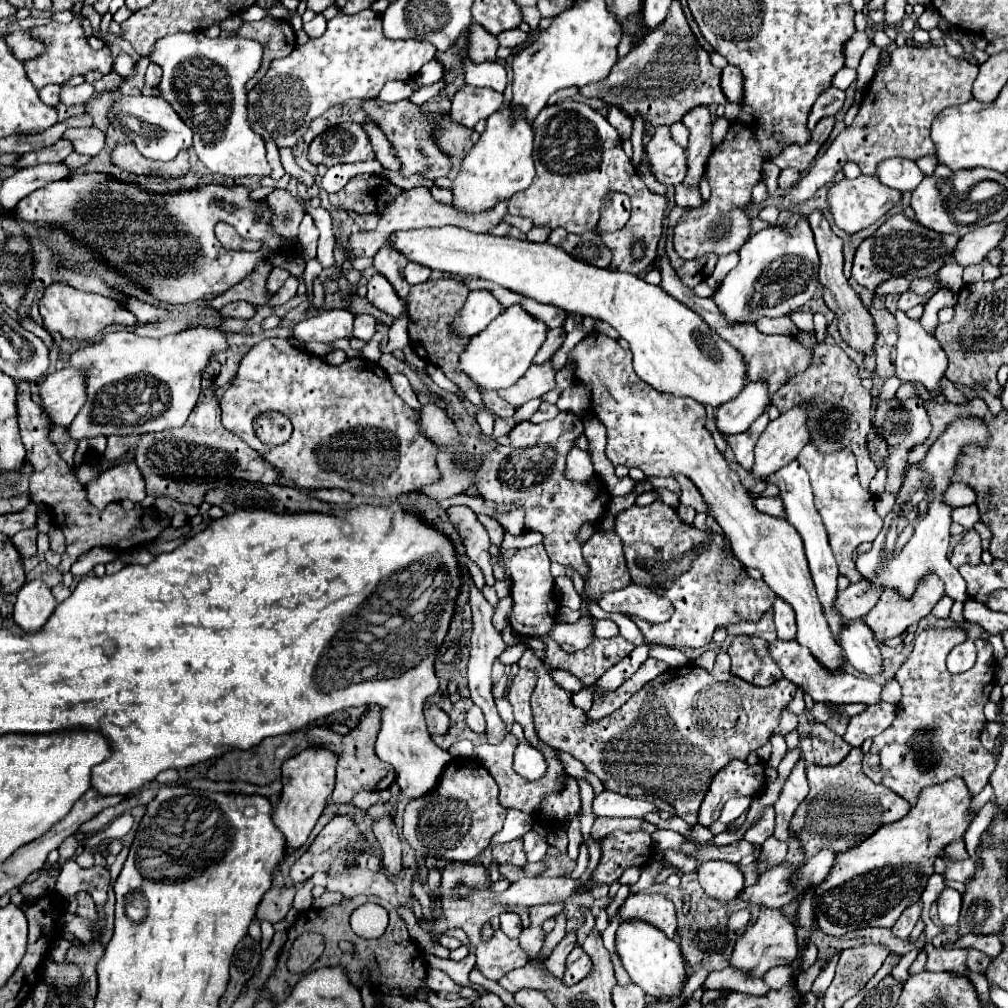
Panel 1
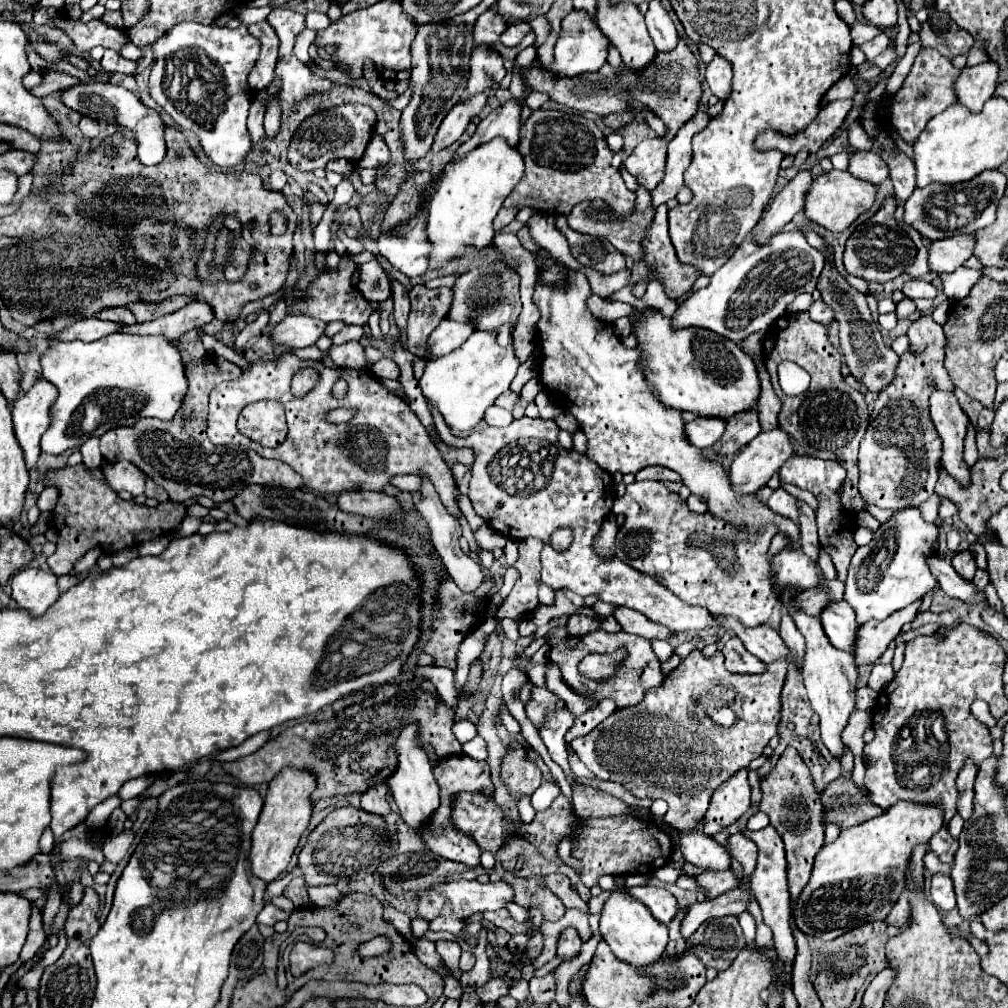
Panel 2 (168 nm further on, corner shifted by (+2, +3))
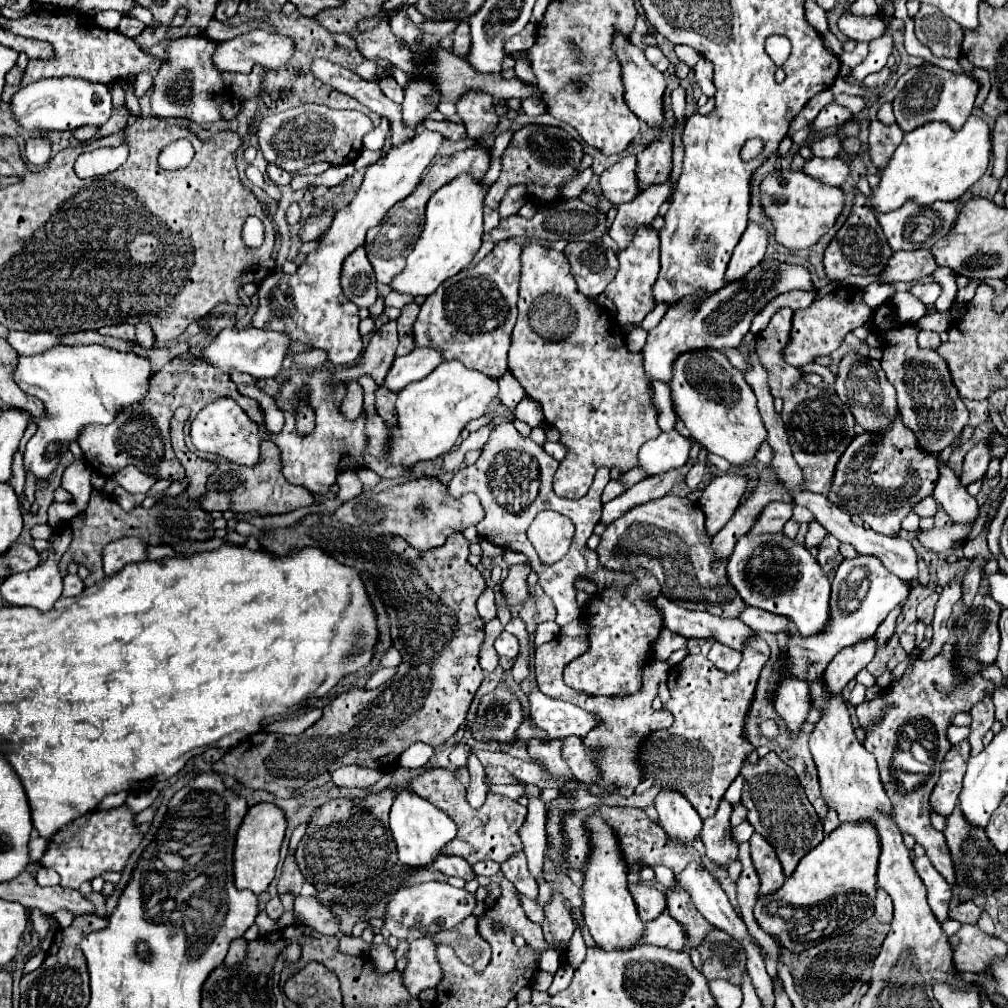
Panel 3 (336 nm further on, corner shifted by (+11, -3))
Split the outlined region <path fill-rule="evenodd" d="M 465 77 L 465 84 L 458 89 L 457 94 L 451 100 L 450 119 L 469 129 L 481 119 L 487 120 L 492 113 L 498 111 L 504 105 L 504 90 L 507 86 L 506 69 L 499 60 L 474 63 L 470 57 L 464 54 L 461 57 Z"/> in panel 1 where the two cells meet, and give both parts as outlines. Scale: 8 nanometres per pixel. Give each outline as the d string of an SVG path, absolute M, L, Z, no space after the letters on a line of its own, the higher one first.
M466 54L461 57L461 60L465 84L489 88L499 92L505 90L507 86L507 70L501 65L499 60L474 63Z
M464 84L451 100L450 119L469 129L504 105L504 92Z

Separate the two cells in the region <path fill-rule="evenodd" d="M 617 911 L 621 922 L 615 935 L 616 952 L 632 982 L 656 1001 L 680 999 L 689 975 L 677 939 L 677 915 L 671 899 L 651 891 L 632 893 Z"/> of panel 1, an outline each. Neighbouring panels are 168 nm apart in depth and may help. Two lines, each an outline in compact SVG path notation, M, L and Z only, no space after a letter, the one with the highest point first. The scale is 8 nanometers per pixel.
M651 891L632 893L617 911L620 921L644 921L665 933L667 938L677 939L675 906L664 894Z
M621 921L619 926L615 935L616 952L632 982L656 1001L680 999L689 975L678 939L667 938L665 933L644 921Z

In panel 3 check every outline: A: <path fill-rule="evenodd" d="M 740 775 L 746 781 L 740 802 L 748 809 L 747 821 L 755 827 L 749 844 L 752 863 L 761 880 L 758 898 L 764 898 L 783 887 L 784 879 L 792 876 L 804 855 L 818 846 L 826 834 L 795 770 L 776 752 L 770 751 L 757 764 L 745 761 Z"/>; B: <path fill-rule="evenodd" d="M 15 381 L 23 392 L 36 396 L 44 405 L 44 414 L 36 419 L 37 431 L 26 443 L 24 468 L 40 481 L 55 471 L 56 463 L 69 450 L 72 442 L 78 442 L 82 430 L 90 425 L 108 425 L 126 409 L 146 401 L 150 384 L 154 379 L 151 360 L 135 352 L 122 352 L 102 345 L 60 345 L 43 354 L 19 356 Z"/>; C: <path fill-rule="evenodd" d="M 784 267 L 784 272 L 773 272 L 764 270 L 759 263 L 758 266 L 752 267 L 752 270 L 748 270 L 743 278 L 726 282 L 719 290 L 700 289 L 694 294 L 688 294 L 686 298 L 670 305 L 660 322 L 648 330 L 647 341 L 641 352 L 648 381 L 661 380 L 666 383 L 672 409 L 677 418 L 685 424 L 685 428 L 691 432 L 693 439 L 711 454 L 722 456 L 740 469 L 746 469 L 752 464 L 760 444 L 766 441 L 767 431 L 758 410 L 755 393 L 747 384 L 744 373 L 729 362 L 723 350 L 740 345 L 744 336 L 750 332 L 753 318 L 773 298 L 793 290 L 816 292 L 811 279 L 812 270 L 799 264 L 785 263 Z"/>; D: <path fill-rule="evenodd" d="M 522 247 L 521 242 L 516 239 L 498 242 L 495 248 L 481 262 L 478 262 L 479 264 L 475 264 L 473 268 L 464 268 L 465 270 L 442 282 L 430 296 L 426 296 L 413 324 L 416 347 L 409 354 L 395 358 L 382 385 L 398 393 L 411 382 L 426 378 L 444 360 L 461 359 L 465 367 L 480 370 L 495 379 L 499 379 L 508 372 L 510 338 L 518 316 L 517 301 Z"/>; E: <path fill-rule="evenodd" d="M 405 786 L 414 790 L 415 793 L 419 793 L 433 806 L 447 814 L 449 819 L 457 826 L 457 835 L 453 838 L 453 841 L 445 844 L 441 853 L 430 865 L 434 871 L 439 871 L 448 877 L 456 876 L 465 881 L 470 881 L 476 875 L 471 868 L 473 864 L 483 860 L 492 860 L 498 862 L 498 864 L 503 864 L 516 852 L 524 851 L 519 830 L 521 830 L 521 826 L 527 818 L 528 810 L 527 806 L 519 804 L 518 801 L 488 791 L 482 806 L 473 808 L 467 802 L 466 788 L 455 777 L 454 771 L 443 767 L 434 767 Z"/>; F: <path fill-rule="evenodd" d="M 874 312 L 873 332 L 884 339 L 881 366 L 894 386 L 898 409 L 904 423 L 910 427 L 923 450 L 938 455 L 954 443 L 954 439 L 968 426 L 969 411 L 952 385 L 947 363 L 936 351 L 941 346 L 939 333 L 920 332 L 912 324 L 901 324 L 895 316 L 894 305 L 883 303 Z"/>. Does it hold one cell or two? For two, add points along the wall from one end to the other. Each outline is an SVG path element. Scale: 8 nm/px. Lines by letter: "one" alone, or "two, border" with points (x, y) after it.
A: two, border (755, 833), (757, 832), (774, 849), (785, 877)
B: one
C: two, border (722, 351), (711, 347), (683, 351), (672, 362), (670, 378), (665, 382)
D: two, border (416, 347), (422, 345), (434, 347), (442, 354), (444, 359)
E: two, border (441, 852), (463, 857), (471, 865)
F: two, border (918, 331), (916, 336), (917, 344), (921, 348), (928, 347), (935, 350)

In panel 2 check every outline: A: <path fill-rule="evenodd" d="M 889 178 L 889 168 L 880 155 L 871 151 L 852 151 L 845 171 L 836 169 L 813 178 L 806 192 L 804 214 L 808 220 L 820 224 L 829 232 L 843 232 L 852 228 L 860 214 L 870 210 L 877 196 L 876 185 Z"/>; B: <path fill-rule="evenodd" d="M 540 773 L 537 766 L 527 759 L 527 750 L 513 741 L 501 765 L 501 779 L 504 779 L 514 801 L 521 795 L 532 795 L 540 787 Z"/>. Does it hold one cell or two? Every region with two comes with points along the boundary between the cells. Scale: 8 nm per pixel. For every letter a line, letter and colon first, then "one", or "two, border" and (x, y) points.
A: two, border (845, 171), (860, 179), (875, 185)
B: one

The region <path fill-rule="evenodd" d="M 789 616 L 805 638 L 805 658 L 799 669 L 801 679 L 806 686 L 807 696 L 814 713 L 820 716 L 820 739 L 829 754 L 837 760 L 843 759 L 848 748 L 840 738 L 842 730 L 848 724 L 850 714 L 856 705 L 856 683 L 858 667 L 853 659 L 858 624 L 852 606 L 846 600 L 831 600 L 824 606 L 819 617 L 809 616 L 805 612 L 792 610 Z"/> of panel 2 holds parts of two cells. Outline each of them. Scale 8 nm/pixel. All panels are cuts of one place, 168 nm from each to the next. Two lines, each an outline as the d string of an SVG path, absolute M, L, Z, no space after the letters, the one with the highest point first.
M831 600L820 613L820 621L832 646L841 651L853 653L858 624L852 606L846 600Z
M792 609L789 611L789 616L794 619L798 630L805 638L805 658L799 673L806 686L807 696L814 713L820 716L820 739L828 748L829 754L832 754L837 760L841 760L848 748L840 736L856 705L856 680L859 673L853 653L841 651L832 646L830 640L825 636L819 617L809 616L805 612Z

